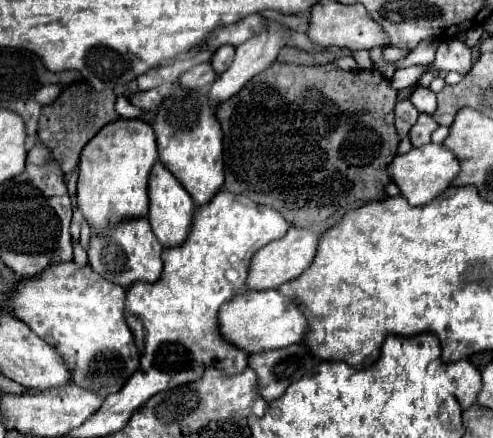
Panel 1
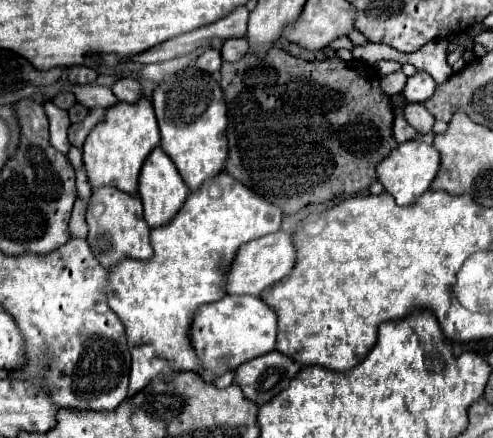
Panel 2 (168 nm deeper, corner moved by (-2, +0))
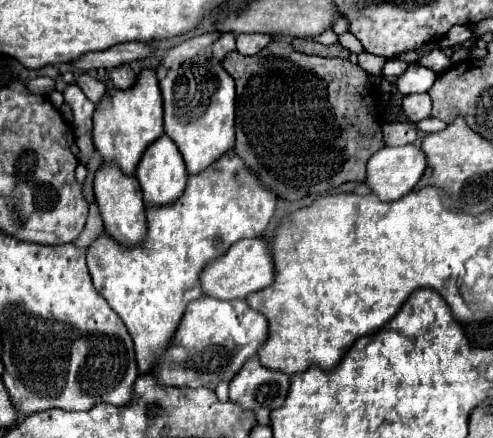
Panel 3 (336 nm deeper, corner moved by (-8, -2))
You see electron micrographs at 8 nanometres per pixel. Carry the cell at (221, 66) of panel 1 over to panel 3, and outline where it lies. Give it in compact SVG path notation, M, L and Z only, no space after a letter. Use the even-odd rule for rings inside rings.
M238 34L236 36L236 50L244 56L254 56L260 52L274 36L270 34Z

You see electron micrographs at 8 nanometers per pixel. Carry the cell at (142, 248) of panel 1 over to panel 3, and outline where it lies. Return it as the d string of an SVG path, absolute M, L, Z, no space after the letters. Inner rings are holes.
M102 162L102 166L94 174L94 192L106 232L124 246L140 244L146 238L146 208L142 200L142 188L136 176L128 176L120 172L116 164Z

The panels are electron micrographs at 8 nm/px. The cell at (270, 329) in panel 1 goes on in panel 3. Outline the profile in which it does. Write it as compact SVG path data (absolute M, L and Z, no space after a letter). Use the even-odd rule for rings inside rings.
M208 296L192 300L180 320L172 344L168 344L168 350L152 366L150 374L158 378L160 384L186 388L204 386L214 390L218 382L230 382L242 364L258 352L266 342L266 326L266 318L252 310L244 300L216 300Z

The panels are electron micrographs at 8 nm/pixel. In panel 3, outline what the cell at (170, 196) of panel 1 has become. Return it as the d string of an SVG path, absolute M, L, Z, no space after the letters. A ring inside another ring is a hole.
M166 134L144 150L140 164L136 166L136 178L148 206L164 206L178 200L186 188L186 176L180 150Z

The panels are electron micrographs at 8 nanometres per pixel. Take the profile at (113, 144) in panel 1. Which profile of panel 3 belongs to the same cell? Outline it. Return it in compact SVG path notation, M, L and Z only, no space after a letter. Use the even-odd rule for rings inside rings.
M142 70L136 86L128 90L110 88L94 110L94 148L106 162L118 164L124 174L134 174L144 150L162 134L162 94L154 70Z

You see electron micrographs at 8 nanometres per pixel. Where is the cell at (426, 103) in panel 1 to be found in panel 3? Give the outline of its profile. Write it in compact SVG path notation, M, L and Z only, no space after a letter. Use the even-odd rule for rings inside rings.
M408 64L406 72L396 78L396 88L404 96L420 94L420 92L428 92L434 80L436 80L436 74L430 68L424 68L420 64Z

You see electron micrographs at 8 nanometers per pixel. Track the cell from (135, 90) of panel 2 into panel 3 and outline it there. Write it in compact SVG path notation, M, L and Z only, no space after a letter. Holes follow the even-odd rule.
M122 64L122 66L116 66L116 68L110 72L110 80L112 80L112 84L114 84L116 88L126 90L126 88L130 88L130 86L134 84L136 74L132 72L132 68L130 68L128 64Z

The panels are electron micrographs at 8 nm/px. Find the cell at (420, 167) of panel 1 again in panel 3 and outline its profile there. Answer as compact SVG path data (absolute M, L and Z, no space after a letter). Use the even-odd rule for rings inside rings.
M418 146L380 148L366 166L364 184L382 202L392 202L408 194L426 170L426 156Z

